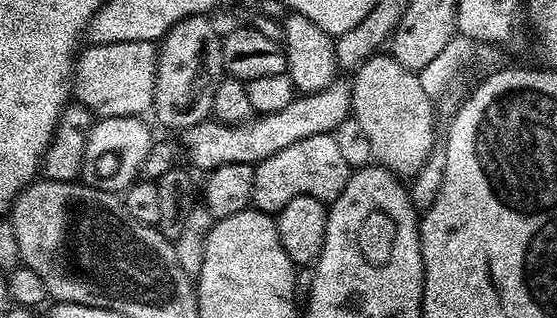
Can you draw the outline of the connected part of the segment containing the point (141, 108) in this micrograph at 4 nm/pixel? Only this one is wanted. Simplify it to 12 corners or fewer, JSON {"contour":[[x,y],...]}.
{"contour":[[87,44],[73,96],[98,119],[149,114],[158,45]]}

